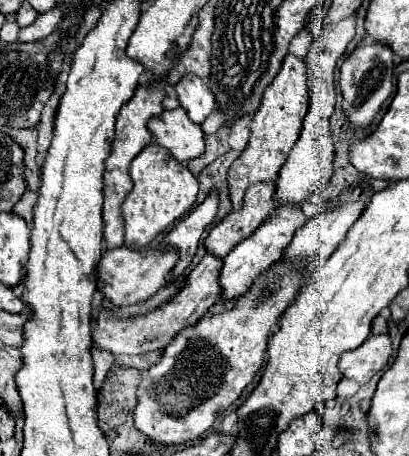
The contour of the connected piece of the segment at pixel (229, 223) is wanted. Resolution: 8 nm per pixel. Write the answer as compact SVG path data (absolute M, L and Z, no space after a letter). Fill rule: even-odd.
M263 181L259 185L251 185L245 193L245 203L239 211L231 211L223 221L219 221L209 237L205 239L205 249L217 259L225 259L227 253L239 245L239 241L251 237L255 229L271 215L275 205L271 205L271 197L275 193L275 183Z

